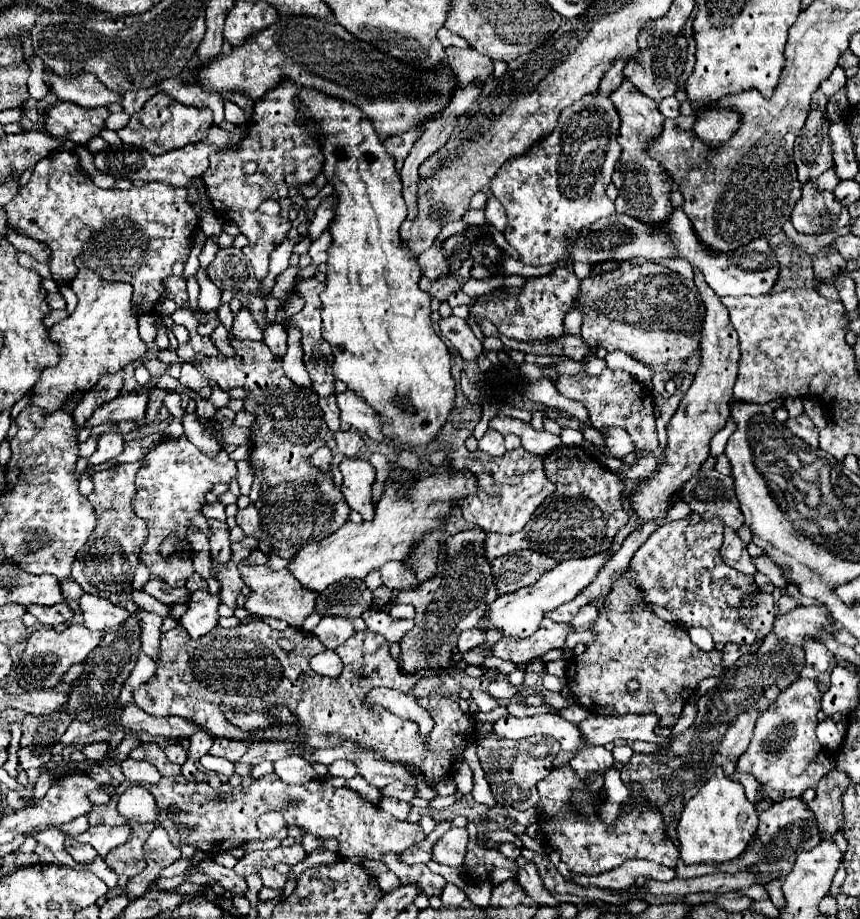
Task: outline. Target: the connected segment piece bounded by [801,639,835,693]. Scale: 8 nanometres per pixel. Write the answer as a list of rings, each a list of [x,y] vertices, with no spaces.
[[[813,639],[805,643],[805,653],[807,653],[807,665],[801,671],[801,677],[821,681],[821,693],[825,693],[829,687],[829,675],[835,669],[835,657],[821,641]]]

